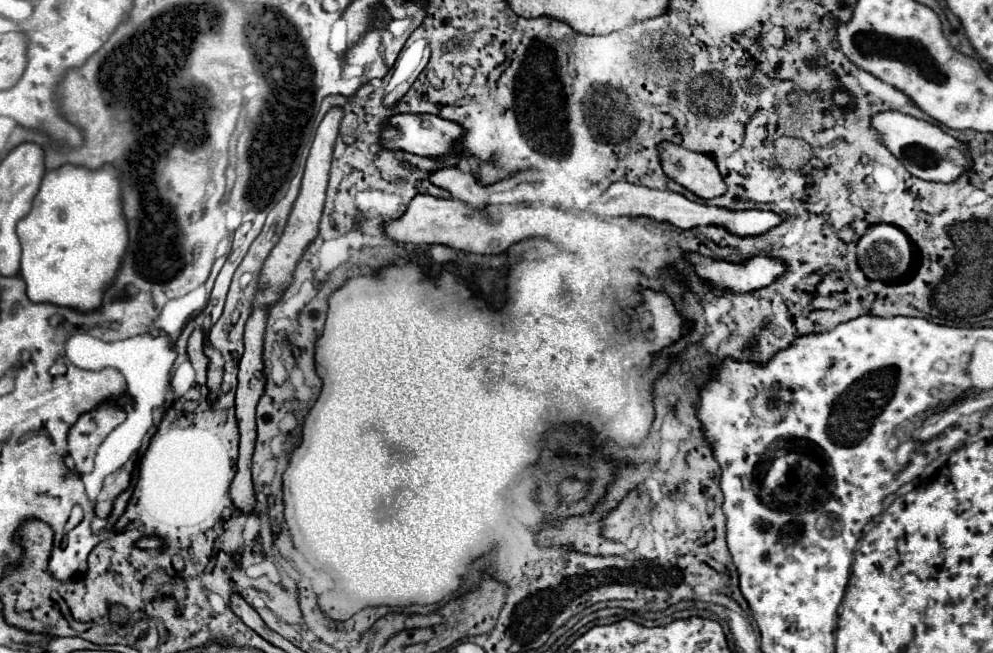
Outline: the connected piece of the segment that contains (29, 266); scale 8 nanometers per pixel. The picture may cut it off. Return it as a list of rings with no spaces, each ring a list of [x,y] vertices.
[[[63,164],[49,170],[43,176],[31,212],[17,224],[17,236],[23,248],[21,278],[27,284],[27,298],[31,302],[51,302],[71,310],[95,310],[95,306],[103,302],[103,286],[119,274],[119,266],[123,264],[123,254],[129,244],[129,226],[127,218],[123,218],[123,200],[119,190],[119,170],[111,164],[101,166],[99,170],[87,170],[85,166],[75,164]]]

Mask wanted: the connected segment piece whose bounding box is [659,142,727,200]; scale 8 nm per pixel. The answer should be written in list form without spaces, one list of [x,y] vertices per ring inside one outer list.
[[[665,142],[659,148],[665,174],[691,190],[695,196],[709,200],[727,192],[727,184],[709,156],[685,150],[671,142]]]

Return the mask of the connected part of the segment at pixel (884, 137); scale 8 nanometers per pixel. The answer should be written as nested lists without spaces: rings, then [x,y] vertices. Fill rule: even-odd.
[[[881,112],[873,116],[873,126],[877,128],[881,142],[897,156],[897,160],[917,178],[929,182],[955,182],[965,170],[971,168],[971,154],[963,142],[955,140],[951,134],[943,132],[937,124],[917,120],[901,112]]]

